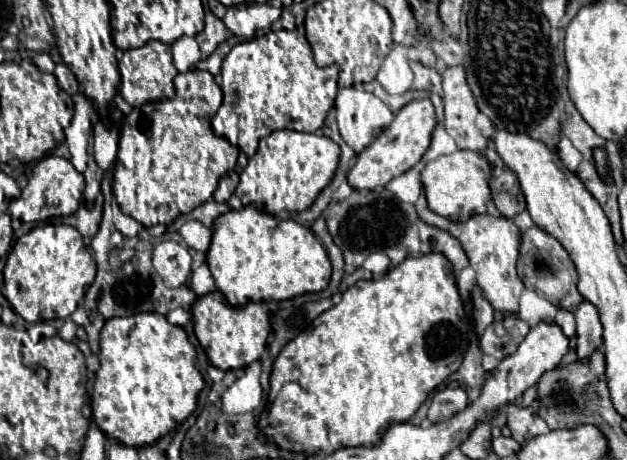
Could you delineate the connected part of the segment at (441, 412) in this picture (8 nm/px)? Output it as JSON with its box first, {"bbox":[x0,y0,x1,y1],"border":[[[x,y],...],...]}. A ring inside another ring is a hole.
{"bbox":[429,387,467,423],"border":[[[447,387],[435,393],[433,403],[429,407],[429,419],[433,423],[441,423],[451,419],[455,413],[463,411],[467,407],[467,393],[461,387]]]}

